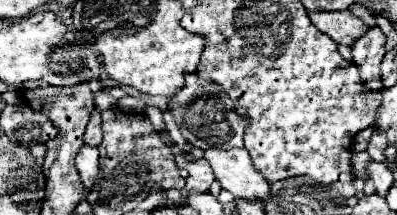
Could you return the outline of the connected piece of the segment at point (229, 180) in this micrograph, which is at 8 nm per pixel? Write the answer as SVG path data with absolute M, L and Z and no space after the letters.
M207 148L203 150L203 158L211 164L215 180L221 184L221 188L235 194L235 198L269 198L271 188L267 180L253 168L245 148Z

